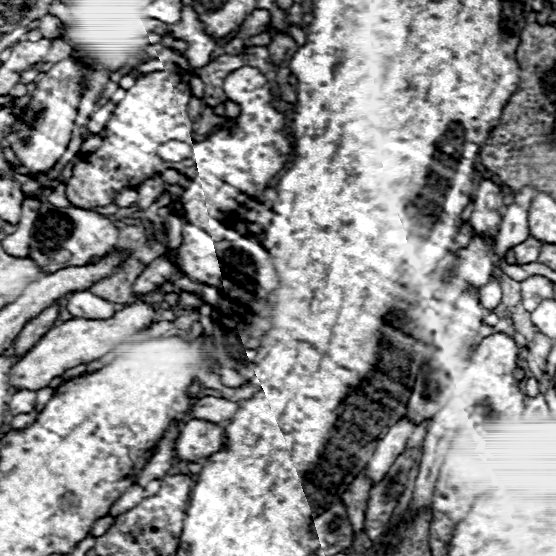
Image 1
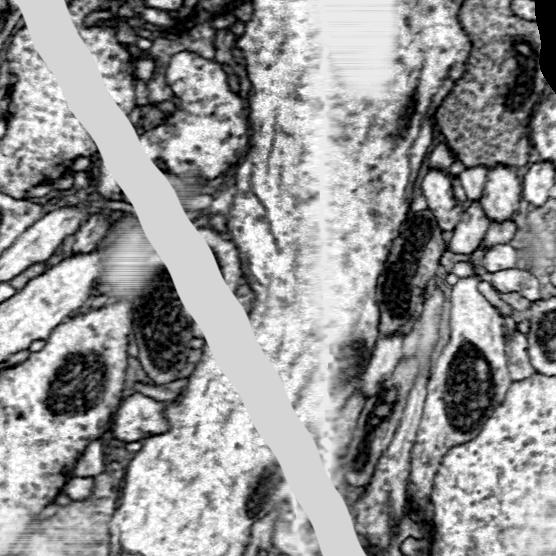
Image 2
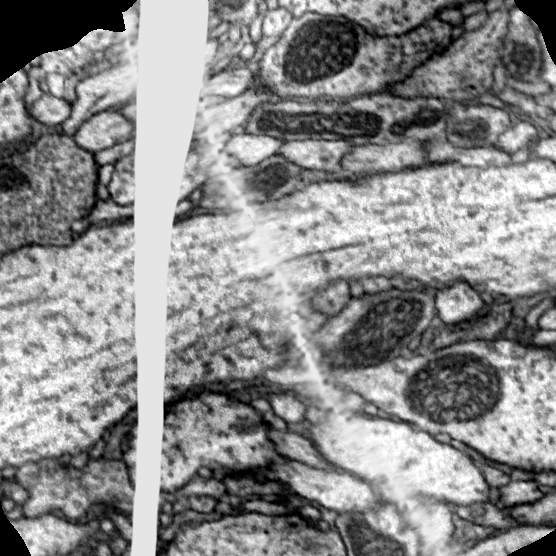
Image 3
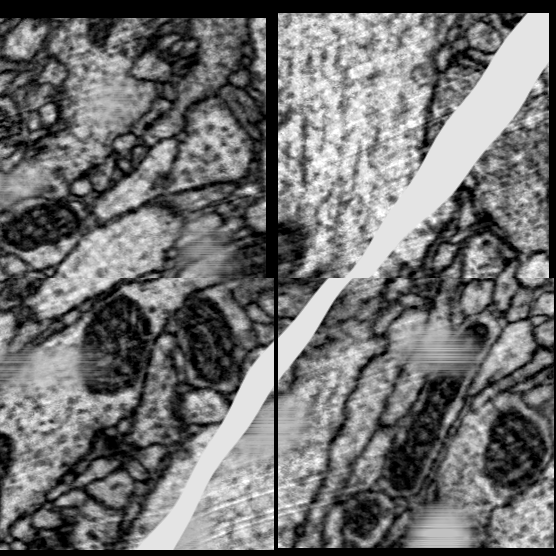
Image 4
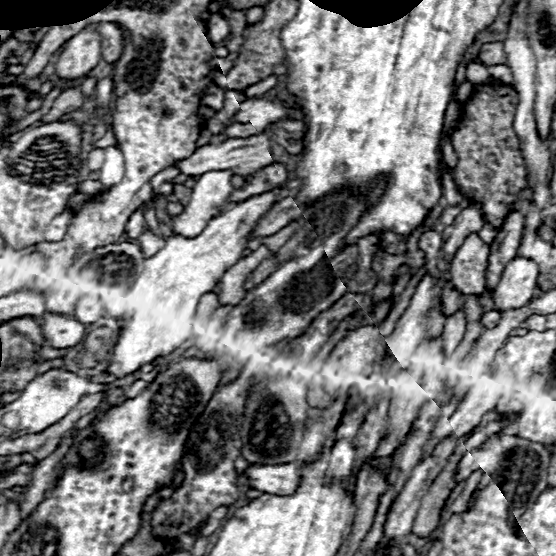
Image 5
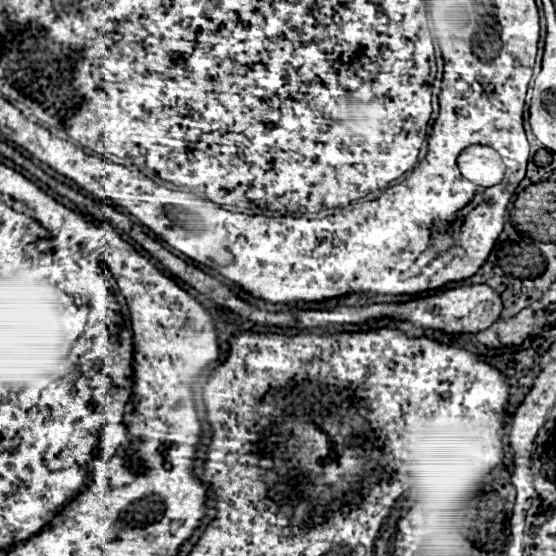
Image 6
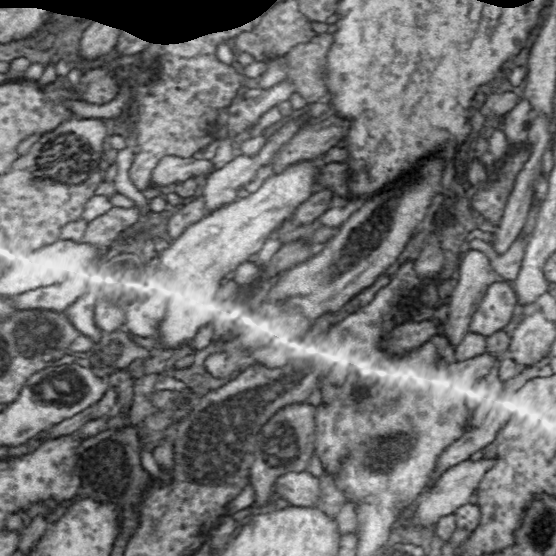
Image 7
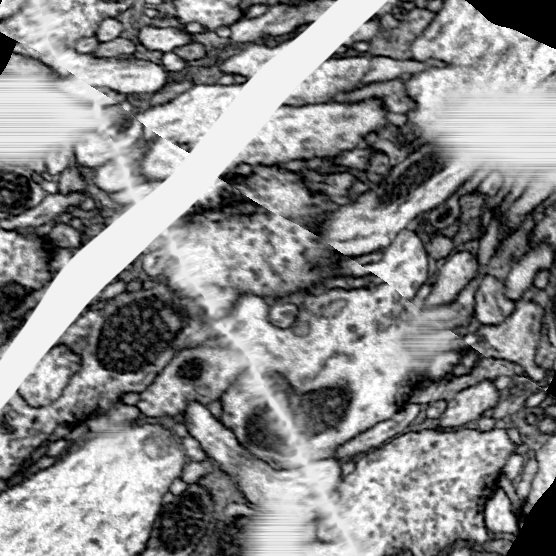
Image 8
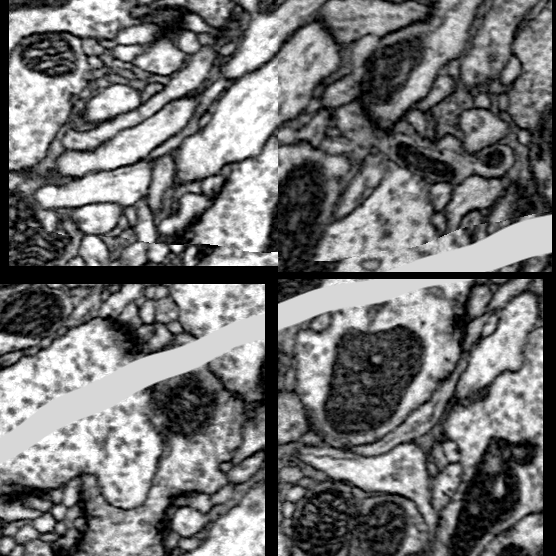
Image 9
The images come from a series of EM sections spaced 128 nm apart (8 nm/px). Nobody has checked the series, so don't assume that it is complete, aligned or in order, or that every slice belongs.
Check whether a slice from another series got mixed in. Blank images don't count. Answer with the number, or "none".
6

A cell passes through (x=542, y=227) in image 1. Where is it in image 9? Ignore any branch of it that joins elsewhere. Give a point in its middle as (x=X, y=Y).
(x=503, y=351)

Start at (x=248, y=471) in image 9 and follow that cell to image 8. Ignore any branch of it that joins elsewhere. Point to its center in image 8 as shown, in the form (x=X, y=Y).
(x=122, y=414)

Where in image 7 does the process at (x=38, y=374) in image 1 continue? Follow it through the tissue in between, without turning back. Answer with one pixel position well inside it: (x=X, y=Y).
(x=187, y=282)

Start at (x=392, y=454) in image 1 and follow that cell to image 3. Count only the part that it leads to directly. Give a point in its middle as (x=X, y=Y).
(x=323, y=155)

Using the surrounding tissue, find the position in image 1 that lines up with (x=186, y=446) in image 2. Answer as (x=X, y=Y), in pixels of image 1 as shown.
(x=252, y=469)

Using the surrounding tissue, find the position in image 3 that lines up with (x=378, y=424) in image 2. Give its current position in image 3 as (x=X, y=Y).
(x=395, y=118)

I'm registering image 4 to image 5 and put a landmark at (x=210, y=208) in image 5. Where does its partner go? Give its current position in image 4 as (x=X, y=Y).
(x=167, y=168)

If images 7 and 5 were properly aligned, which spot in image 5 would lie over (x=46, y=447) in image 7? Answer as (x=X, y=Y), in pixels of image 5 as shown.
(x=39, y=443)

